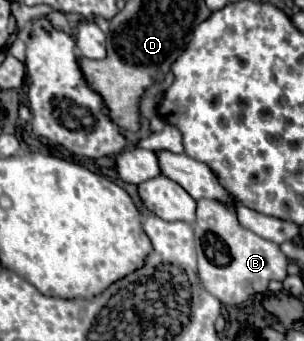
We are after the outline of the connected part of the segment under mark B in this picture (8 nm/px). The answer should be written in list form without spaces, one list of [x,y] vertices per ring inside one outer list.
[[[215,200],[197,202],[195,248],[199,260],[199,280],[225,306],[243,306],[257,294],[265,294],[271,280],[283,282],[287,276],[287,256],[279,244],[259,238],[255,232],[243,228],[237,214]]]

